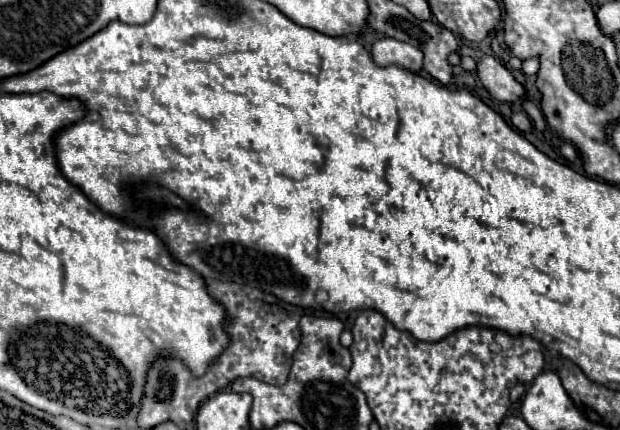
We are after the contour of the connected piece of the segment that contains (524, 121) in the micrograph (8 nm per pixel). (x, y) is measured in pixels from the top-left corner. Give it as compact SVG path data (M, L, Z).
M519 111L519 113L513 113L511 115L511 123L515 125L515 129L519 129L521 133L527 133L533 129L533 123L529 119L529 115L525 111Z

